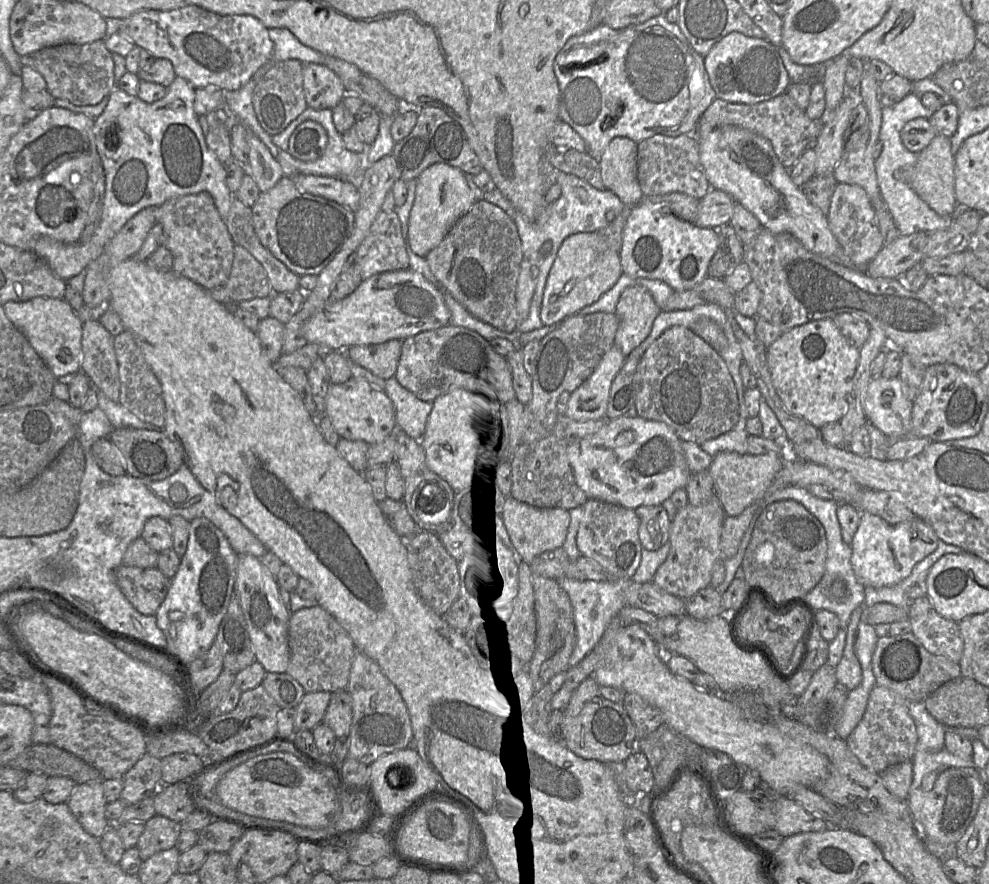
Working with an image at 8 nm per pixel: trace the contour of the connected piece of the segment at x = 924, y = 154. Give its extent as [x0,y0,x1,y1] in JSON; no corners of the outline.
[895,134,958,217]

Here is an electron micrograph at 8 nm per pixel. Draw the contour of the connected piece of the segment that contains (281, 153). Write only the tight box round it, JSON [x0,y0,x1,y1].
[272,106,372,188]

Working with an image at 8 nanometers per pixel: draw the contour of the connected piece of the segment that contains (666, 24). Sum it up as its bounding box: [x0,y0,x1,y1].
[554,12,716,160]

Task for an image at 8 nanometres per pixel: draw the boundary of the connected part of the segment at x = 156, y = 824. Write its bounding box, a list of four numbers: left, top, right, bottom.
[138,815,182,857]

